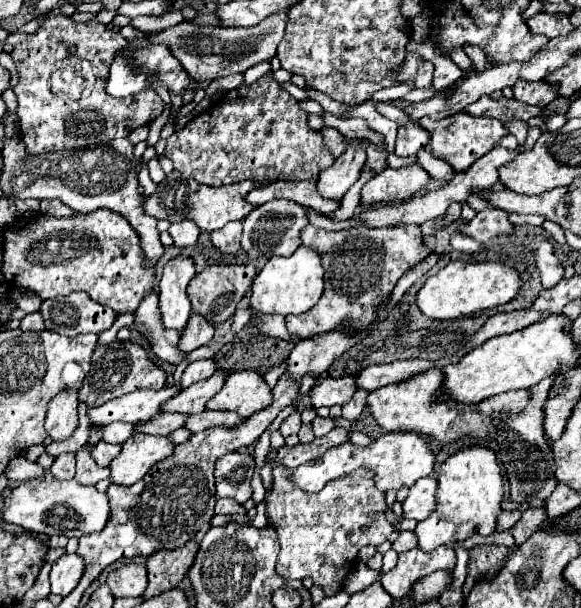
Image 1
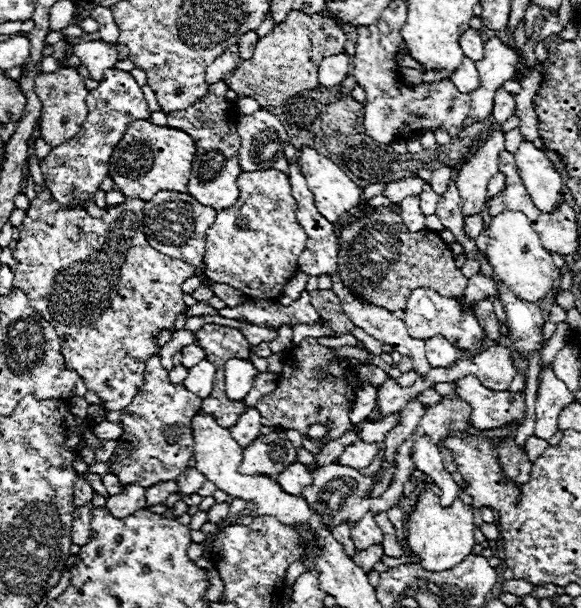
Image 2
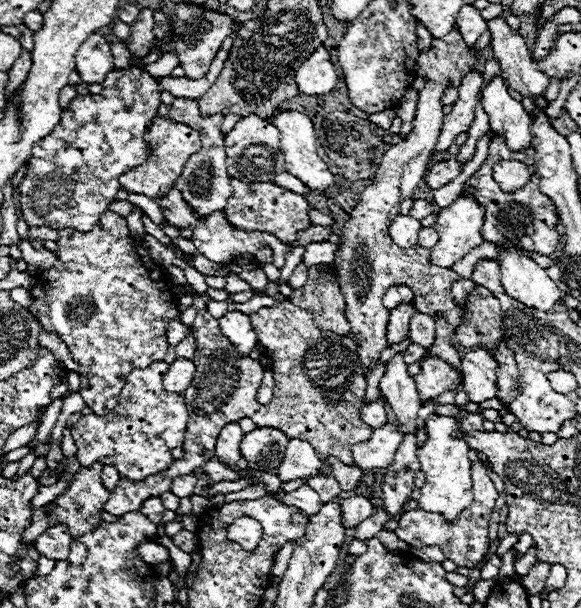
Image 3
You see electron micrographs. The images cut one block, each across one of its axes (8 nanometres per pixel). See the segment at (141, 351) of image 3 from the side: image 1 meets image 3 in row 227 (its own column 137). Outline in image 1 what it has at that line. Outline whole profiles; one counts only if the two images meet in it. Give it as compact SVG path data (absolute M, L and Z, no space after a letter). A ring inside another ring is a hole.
M64 14L46 20L32 38L16 44L10 54L18 70L18 84L14 86L18 100L16 112L20 118L20 138L24 140L30 155L62 149L74 150L114 138L126 138L134 128L150 124L164 110L164 102L156 92L140 92L138 96L128 96L126 100L114 100L114 96L106 96L104 88L108 70L118 50L128 52L128 40L124 40L116 30L106 28L98 20L76 24Z

